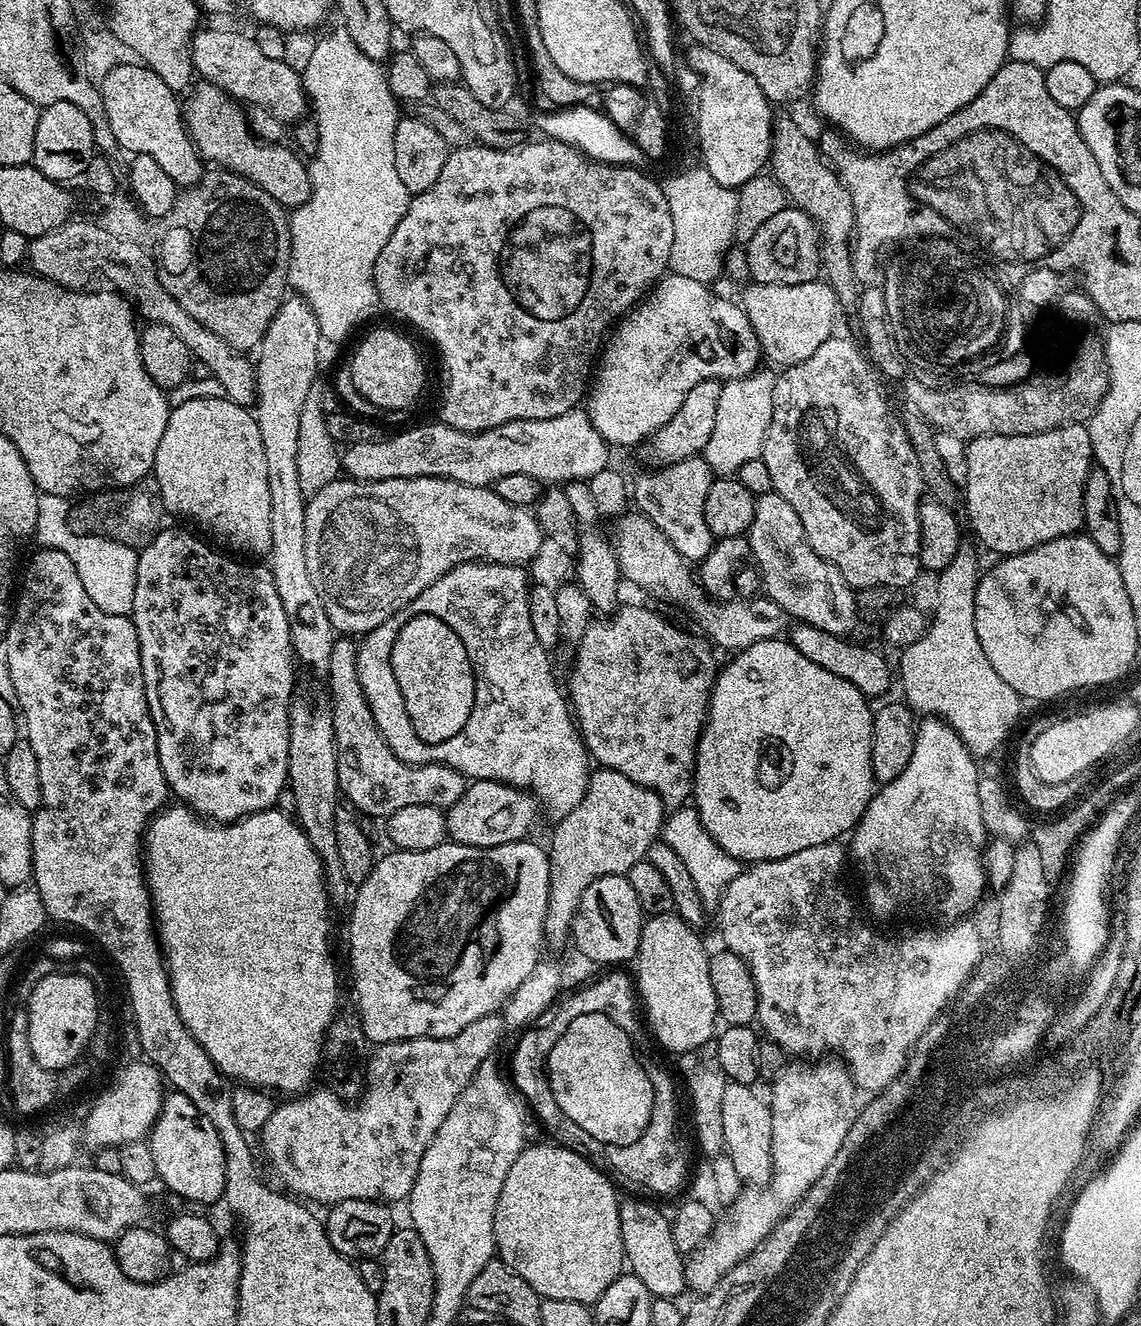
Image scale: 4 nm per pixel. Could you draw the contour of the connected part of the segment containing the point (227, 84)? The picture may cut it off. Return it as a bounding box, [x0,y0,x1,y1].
[192,28,310,122]

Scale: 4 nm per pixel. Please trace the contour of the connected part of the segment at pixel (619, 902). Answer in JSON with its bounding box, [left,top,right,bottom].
[570,875,646,966]

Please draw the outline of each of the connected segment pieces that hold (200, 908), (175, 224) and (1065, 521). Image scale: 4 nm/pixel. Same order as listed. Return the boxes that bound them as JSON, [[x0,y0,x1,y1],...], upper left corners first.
[[144,802,341,1093],[158,170,292,354],[962,424,1094,557]]

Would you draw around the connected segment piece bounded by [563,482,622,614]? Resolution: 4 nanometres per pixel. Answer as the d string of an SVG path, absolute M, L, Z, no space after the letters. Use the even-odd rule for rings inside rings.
M568 482L563 485L566 498L570 502L571 508L576 515L576 521L580 523L578 530L578 552L574 557L576 563L575 583L580 585L580 589L586 594L586 598L592 603L593 609L597 613L611 613L617 607L616 595L620 592L622 577L618 558L612 549L611 539L600 528L596 528L596 520L601 519L600 512L595 508L594 497L588 489L588 484L584 482Z

